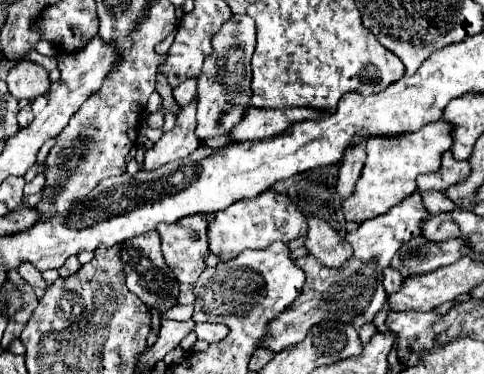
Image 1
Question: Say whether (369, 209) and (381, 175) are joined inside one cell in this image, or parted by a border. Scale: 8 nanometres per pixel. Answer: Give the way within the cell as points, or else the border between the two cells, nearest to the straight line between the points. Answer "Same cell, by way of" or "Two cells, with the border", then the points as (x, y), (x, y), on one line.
Same cell, by way of (375, 192)

